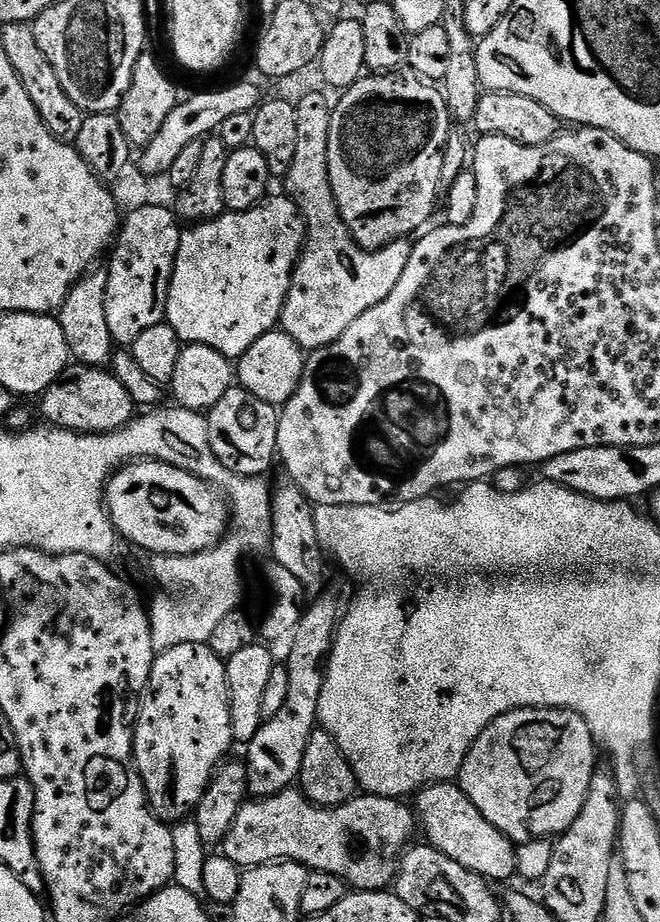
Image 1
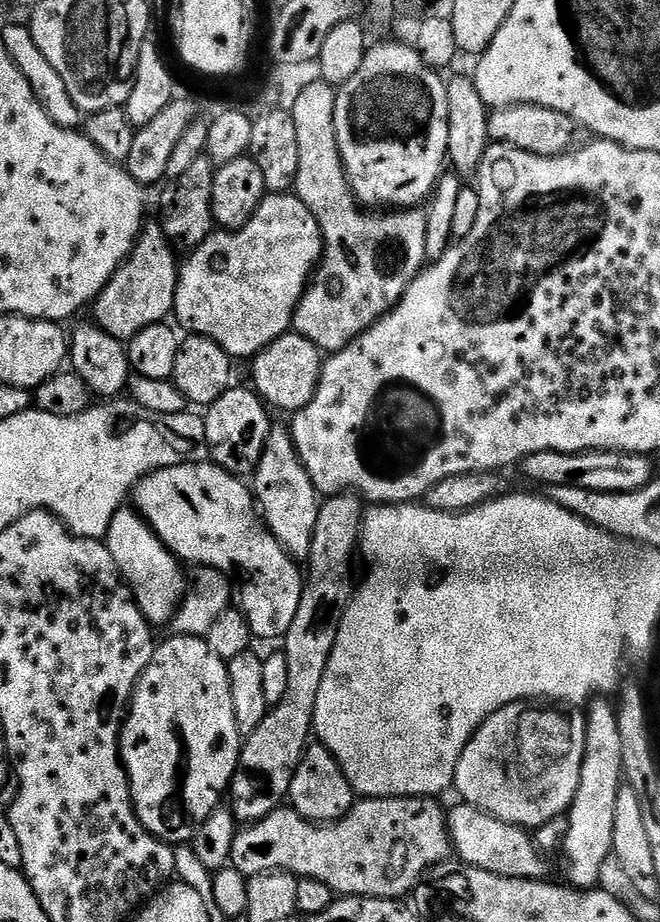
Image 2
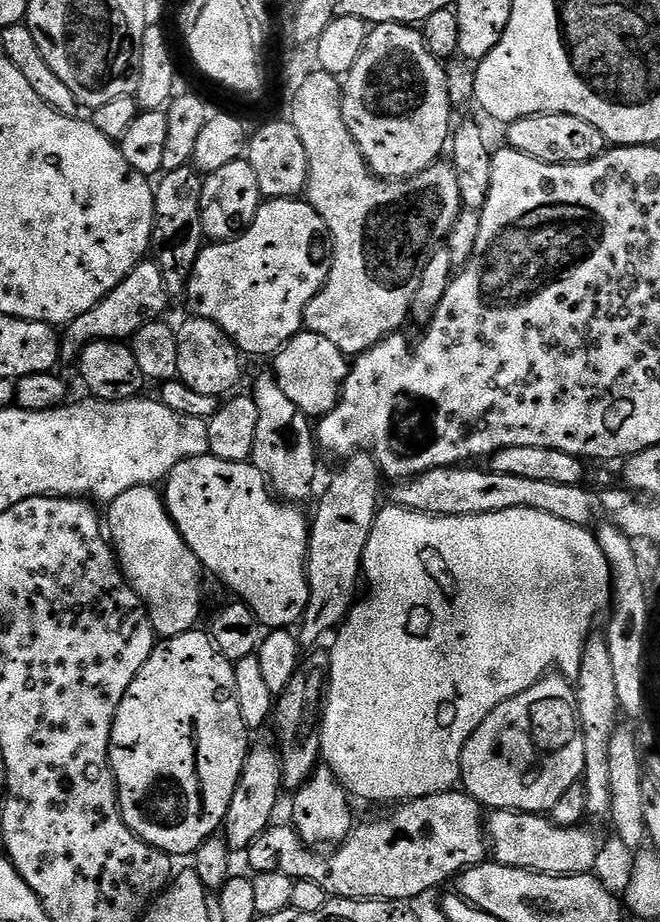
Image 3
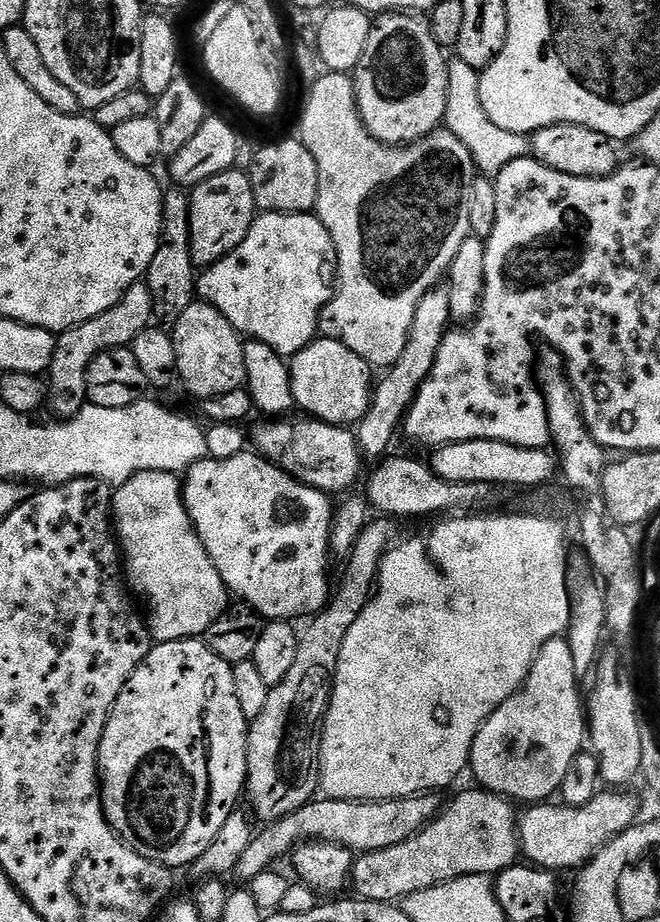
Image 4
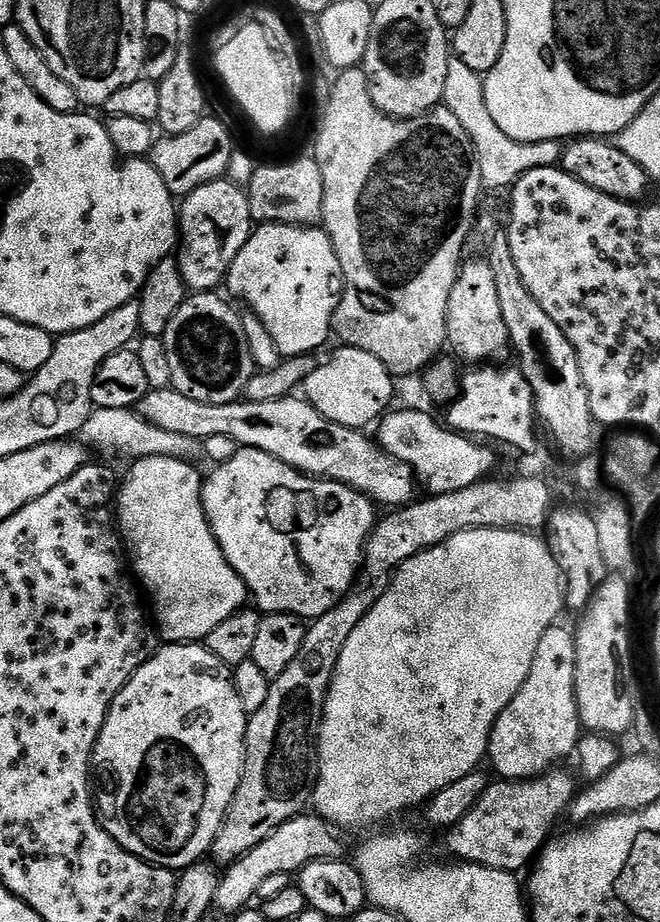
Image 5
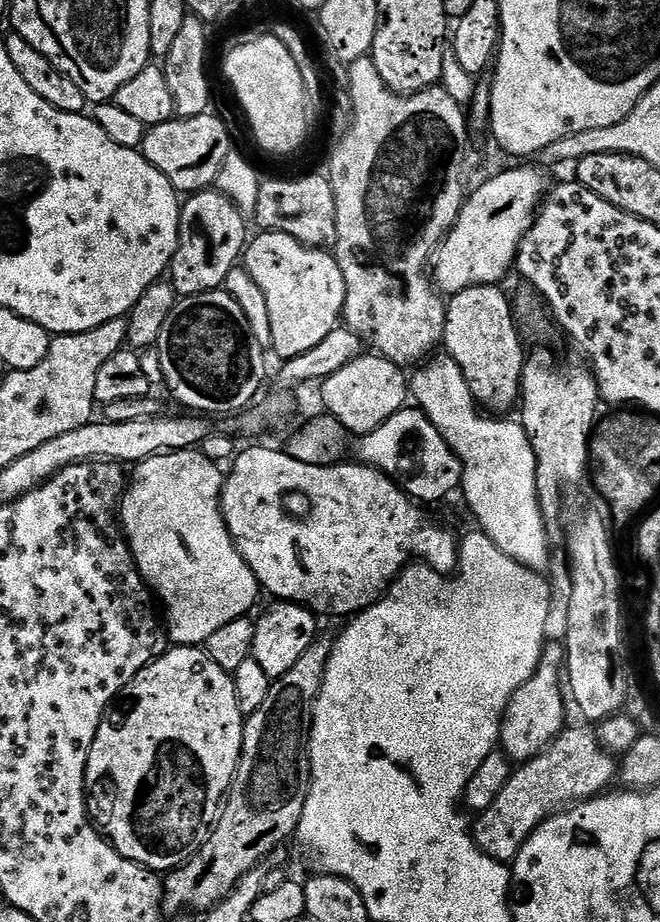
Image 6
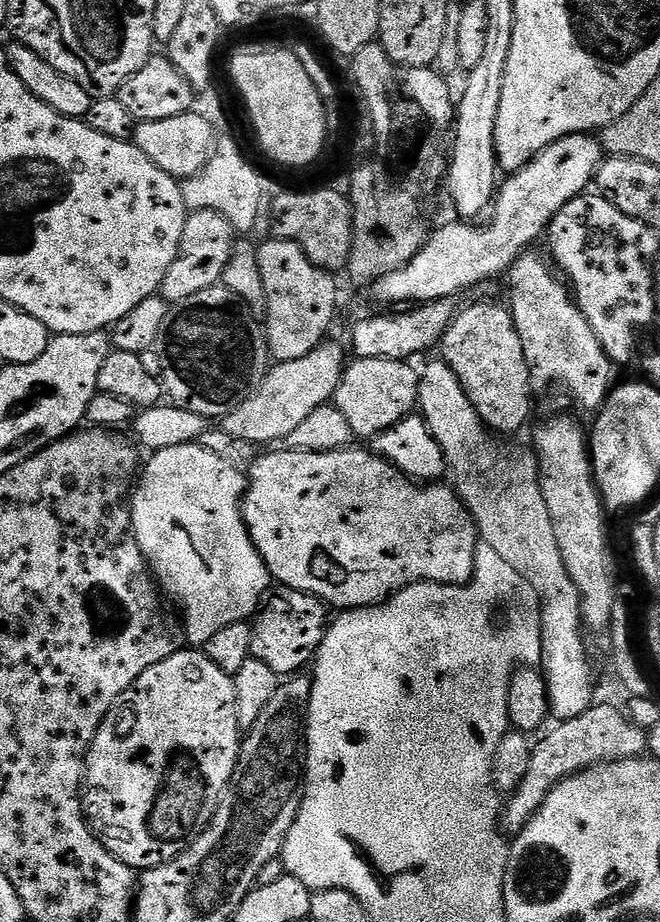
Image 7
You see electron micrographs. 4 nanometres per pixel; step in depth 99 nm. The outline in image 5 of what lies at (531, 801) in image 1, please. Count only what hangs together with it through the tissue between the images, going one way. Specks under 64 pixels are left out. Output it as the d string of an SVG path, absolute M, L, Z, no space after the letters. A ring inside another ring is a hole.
M561 626L549 628L538 642L538 650L534 654L534 662L530 666L530 674L526 682L522 682L522 690L514 694L510 706L502 710L502 714L494 722L492 733L488 739L487 763L492 763L495 774L502 780L531 780L543 776L545 772L555 769L559 760L564 760L576 751L576 744L582 735L582 725L578 706L576 705L576 687L574 686L574 670L576 669L576 637Z

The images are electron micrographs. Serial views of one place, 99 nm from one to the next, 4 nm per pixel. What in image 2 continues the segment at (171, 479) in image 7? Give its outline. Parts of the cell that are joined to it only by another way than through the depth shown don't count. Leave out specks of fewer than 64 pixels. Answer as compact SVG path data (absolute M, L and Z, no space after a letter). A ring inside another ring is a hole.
M123 506L114 514L113 520L110 522L106 543L118 566L120 575L124 577L124 583L136 595L138 606L145 618L148 619L149 624L153 626L171 625L172 620L176 617L176 612L179 611L180 605L184 603L186 597L186 580L184 584L184 572L180 569L183 568L181 561L176 559L176 555L161 542L148 521L132 506Z

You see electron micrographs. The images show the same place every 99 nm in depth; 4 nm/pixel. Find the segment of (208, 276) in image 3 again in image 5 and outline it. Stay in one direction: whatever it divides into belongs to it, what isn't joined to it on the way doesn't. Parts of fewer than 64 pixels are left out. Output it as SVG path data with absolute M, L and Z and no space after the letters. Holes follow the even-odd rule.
M262 224L253 231L252 237L238 250L238 258L228 271L226 288L253 308L255 315L266 326L281 357L307 356L315 353L327 334L332 317L343 296L344 271L338 262L332 240L323 227L299 228L293 224Z

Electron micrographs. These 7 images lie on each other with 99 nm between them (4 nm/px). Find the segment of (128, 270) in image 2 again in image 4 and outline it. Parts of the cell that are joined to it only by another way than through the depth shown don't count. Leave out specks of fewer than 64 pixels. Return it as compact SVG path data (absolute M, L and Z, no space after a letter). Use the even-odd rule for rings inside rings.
M141 282L130 286L130 290L126 290L119 304L106 310L106 314L98 314L98 318L90 318L90 322L82 322L59 333L50 369L52 381L49 379L46 384L47 407L52 407L56 411L55 415L60 418L67 418L82 411L88 395L86 374L92 359L111 348L131 346L134 338L138 338L142 330L149 328L153 320L152 295L147 283Z

